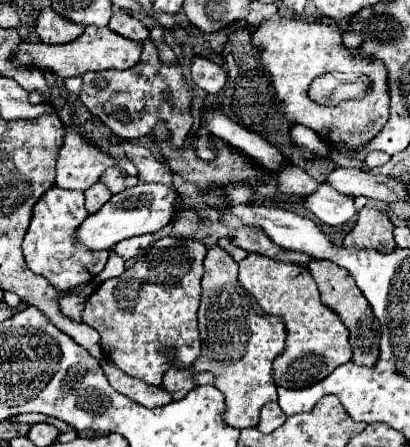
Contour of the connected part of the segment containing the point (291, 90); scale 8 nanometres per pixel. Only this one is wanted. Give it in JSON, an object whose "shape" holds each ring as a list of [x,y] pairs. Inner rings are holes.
{"shape":[[[273,16],[257,26],[253,42],[261,48],[263,66],[271,74],[277,98],[283,102],[283,114],[293,124],[303,124],[315,130],[325,142],[347,142],[351,146],[371,140],[387,122],[389,96],[385,92],[385,68],[373,60],[361,60],[353,52],[341,48],[341,32],[329,28],[325,22],[305,22],[291,16]],[[327,72],[363,72],[371,84],[365,94],[355,100],[341,100],[339,104],[317,104],[309,98],[309,84]]]}

